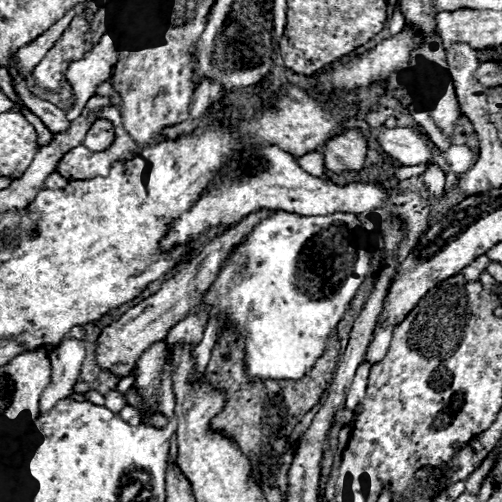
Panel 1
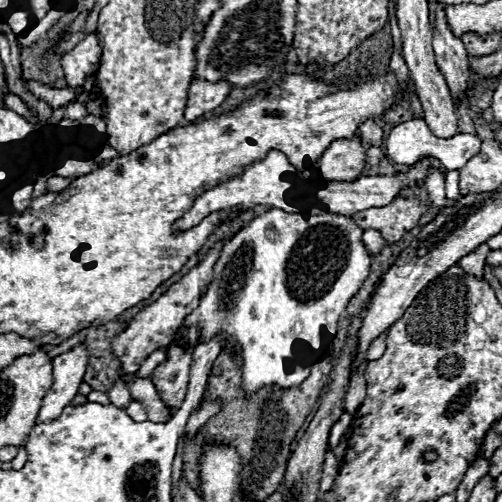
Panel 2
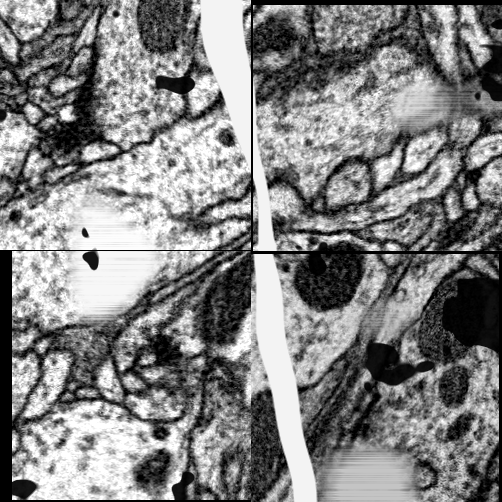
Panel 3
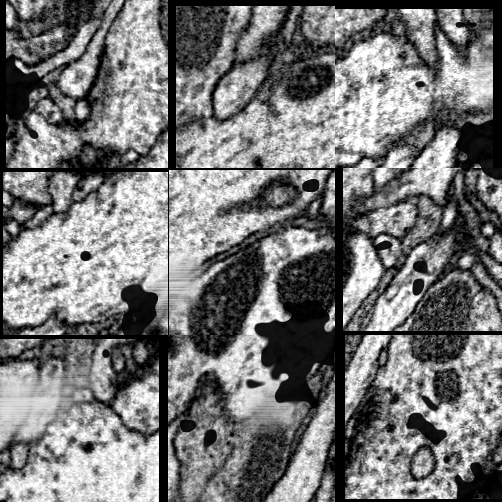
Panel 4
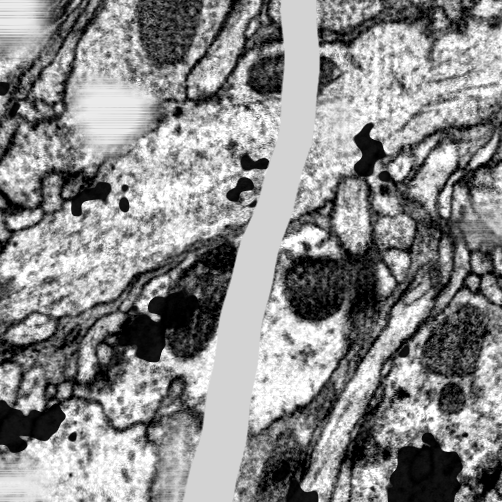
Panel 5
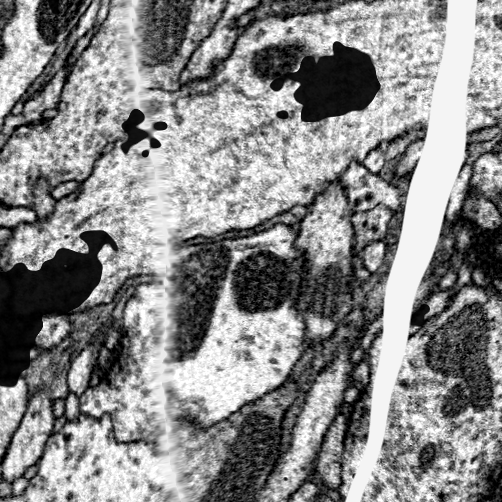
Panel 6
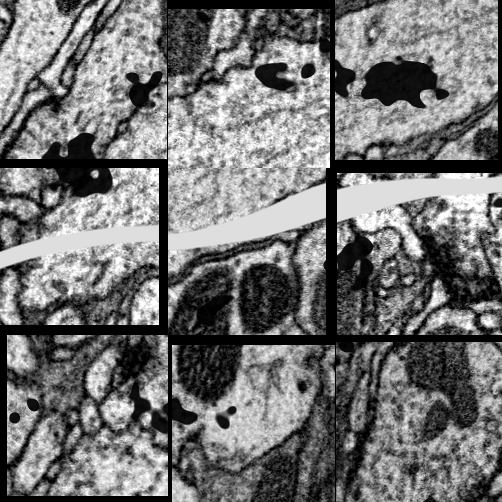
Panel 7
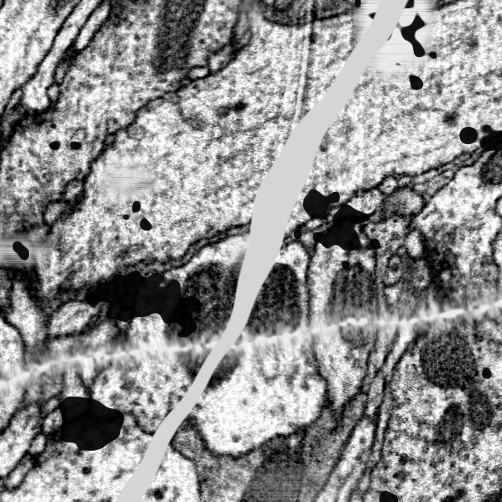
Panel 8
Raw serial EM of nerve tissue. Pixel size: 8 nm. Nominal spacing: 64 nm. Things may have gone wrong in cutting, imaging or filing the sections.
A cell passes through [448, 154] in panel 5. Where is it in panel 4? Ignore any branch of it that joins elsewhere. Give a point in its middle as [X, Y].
[432, 177]

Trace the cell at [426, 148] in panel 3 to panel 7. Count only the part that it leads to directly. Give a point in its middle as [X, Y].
[375, 154]

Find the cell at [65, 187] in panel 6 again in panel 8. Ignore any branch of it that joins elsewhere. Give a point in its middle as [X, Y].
[74, 191]

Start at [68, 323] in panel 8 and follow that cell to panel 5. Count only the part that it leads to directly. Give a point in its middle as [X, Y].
[35, 328]

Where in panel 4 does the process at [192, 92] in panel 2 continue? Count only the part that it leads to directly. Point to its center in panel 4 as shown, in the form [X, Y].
[236, 91]

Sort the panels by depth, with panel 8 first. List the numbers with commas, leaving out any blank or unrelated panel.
8, 7, 6, 5, 4, 3, 2, 1

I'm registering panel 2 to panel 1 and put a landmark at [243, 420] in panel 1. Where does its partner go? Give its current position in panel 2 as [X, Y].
[244, 421]

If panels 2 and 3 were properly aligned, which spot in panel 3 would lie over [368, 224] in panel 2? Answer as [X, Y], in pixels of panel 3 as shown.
[385, 234]

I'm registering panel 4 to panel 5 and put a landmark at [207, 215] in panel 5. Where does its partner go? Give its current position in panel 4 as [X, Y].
[229, 227]

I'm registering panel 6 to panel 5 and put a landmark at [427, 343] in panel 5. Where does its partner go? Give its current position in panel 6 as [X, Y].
[432, 336]

